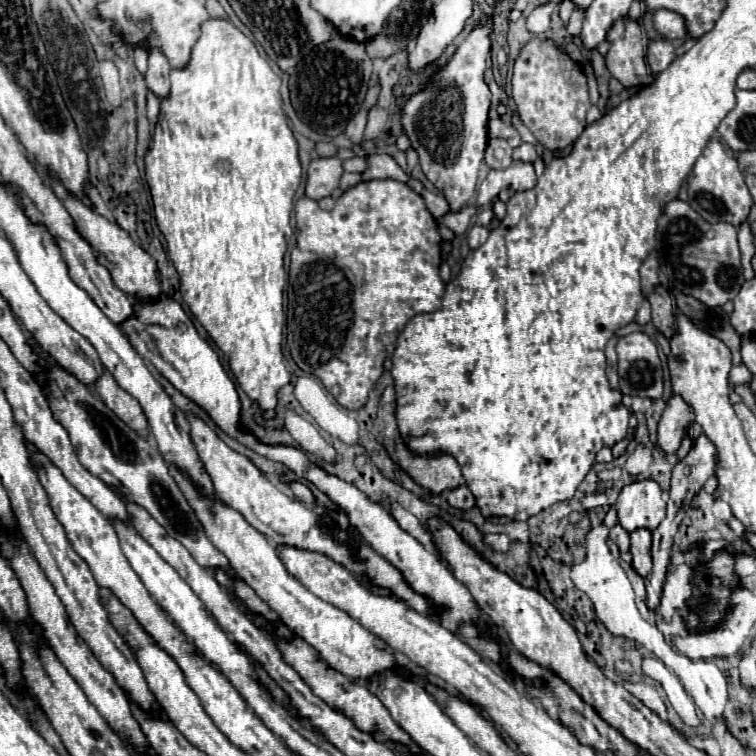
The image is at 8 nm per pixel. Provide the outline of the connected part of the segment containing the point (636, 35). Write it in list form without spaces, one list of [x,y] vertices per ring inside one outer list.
[[[630,17],[618,19],[606,35],[610,51],[606,55],[606,67],[612,77],[622,85],[648,85],[654,81],[650,67],[646,65],[646,39],[642,45],[642,27]]]

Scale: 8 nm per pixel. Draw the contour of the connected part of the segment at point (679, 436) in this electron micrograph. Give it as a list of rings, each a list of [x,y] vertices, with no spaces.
[[[672,395],[658,423],[658,447],[666,455],[676,453],[692,421],[694,421],[694,409],[690,409],[690,405],[686,405],[680,395]]]

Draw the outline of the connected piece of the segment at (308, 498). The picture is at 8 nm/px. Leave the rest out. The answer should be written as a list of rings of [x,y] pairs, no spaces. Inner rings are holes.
[[[290,483],[290,489],[294,491],[294,495],[296,495],[302,503],[314,505],[314,495],[312,495],[312,491],[310,491],[306,485],[302,485],[302,483]]]

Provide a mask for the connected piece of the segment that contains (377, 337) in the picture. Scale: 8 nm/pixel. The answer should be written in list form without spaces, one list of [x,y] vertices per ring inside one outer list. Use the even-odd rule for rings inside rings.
[[[372,179],[372,181],[362,181],[356,187],[344,191],[344,195],[336,201],[332,211],[324,211],[318,207],[318,201],[310,199],[310,197],[300,197],[296,201],[296,227],[298,227],[298,245],[292,251],[292,265],[290,265],[290,287],[288,287],[288,347],[290,347],[290,355],[296,361],[296,365],[304,371],[304,373],[312,373],[316,375],[324,387],[332,393],[332,397],[346,409],[360,409],[366,405],[368,401],[368,393],[374,387],[374,383],[378,381],[378,377],[382,375],[382,363],[386,357],[392,357],[394,349],[396,349],[396,341],[398,335],[402,333],[402,329],[406,327],[406,323],[420,315],[420,313],[432,313],[438,311],[442,307],[442,293],[444,293],[444,281],[440,279],[440,235],[438,235],[438,223],[434,221],[434,217],[428,213],[424,199],[414,193],[406,183],[398,183],[392,179]],[[354,253],[362,253],[362,265],[364,265],[364,281],[356,281],[354,273],[340,261],[346,255],[354,255]]]

